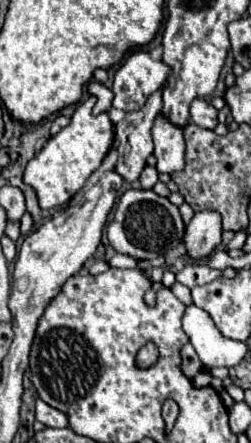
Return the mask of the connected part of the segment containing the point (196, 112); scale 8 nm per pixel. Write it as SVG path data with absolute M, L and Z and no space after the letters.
M195 99L191 103L191 121L203 129L215 129L219 123L217 109L205 99Z

